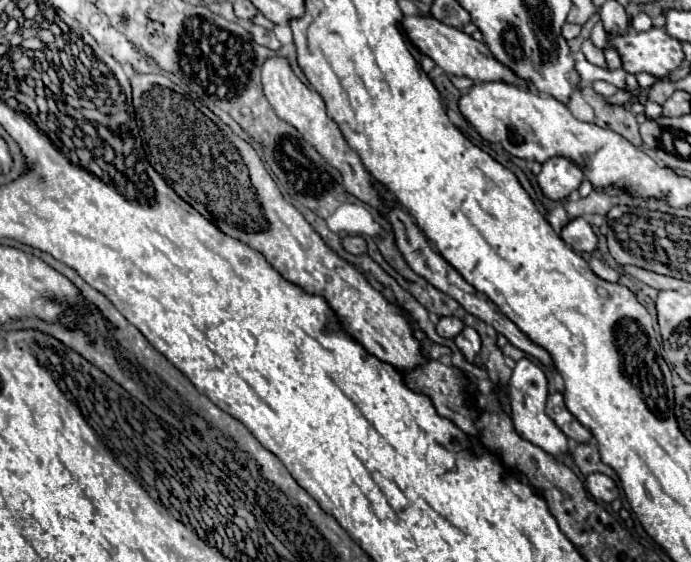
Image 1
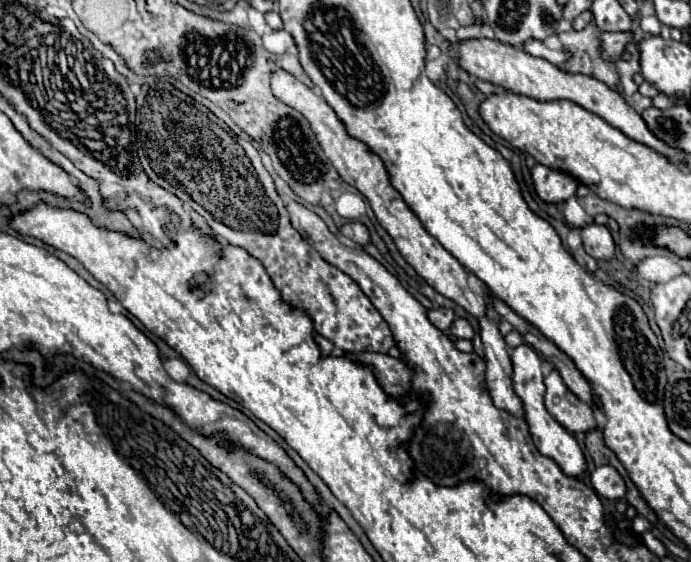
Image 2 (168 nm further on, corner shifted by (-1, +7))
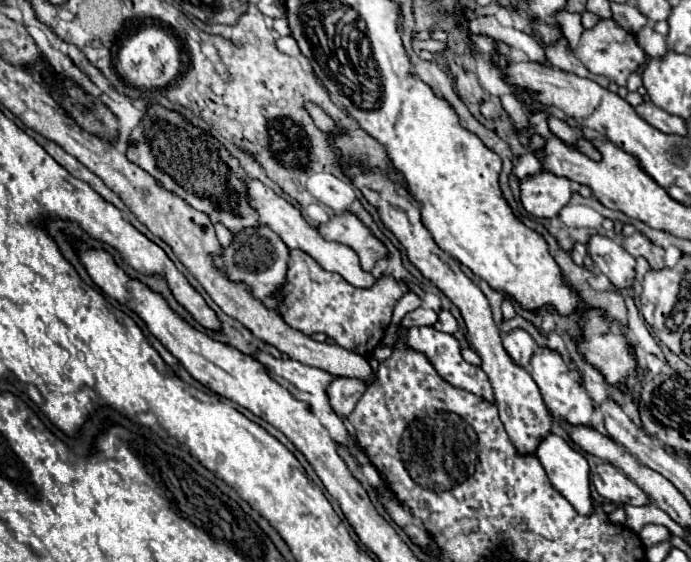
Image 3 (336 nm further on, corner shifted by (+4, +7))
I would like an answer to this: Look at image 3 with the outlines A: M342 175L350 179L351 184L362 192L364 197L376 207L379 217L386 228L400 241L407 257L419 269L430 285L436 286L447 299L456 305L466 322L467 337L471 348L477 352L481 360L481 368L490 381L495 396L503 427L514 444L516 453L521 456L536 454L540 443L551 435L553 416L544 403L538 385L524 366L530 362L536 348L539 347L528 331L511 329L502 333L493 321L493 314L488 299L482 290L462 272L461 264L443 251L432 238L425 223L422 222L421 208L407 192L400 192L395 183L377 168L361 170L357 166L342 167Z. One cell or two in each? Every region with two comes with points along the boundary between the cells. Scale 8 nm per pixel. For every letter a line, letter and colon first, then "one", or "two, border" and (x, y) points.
A: two, border (502, 333), (501, 341), (503, 348), (515, 362), (523, 366)

